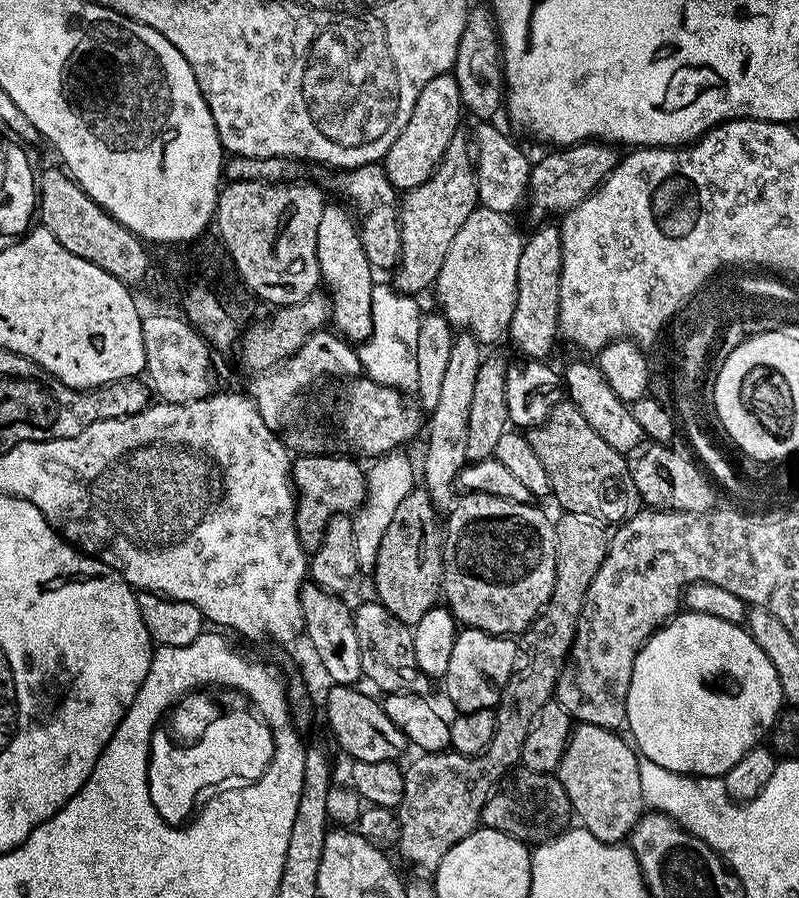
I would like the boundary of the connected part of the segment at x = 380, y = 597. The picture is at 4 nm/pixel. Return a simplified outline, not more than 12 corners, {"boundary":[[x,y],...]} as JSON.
{"boundary":[[416,486],[378,548],[375,599],[416,625],[442,596],[444,545]]}

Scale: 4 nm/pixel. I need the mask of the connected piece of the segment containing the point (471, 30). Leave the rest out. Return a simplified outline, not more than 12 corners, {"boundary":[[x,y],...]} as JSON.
{"boundary":[[469,7],[451,73],[464,108],[491,121],[506,104],[500,30]]}

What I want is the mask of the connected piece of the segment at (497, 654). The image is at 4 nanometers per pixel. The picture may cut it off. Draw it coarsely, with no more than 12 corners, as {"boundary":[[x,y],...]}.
{"boundary":[[461,627],[442,684],[460,712],[495,709],[515,639]]}

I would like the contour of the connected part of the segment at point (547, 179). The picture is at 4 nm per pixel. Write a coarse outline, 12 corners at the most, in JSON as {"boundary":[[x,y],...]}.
{"boundary":[[585,140],[531,165],[535,222],[576,208],[616,169],[613,145]]}

